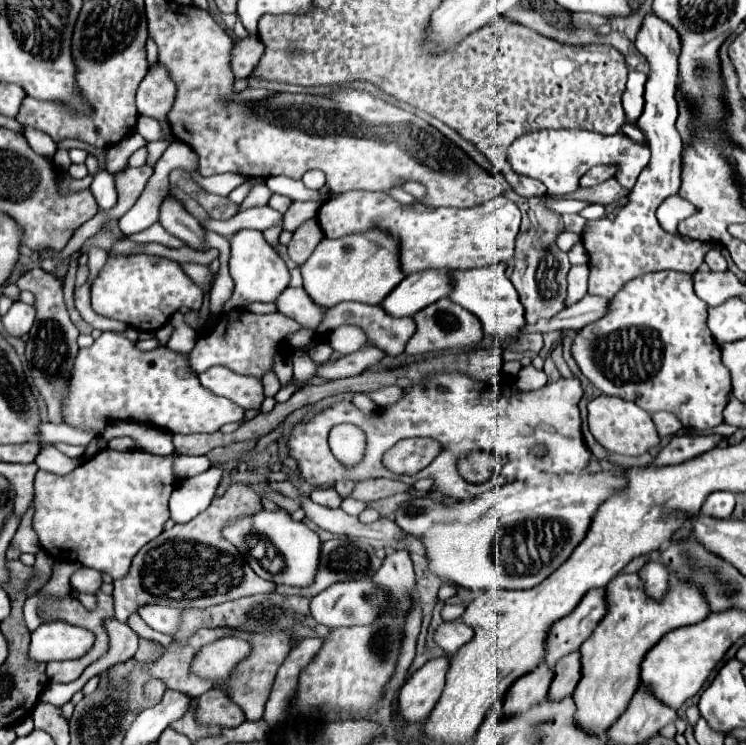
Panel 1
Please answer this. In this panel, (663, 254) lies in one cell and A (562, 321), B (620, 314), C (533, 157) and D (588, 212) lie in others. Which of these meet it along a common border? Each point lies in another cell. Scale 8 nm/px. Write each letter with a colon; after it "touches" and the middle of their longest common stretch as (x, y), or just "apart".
A: touches (599, 295)
B: touches (646, 274)
C: touches (643, 168)
D: touches (595, 219)

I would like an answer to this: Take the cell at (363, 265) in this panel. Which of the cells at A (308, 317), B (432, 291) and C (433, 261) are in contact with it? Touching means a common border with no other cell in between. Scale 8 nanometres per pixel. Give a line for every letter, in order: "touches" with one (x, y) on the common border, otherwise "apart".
A: touches (313, 299)
B: touches (393, 288)
C: touches (379, 230)

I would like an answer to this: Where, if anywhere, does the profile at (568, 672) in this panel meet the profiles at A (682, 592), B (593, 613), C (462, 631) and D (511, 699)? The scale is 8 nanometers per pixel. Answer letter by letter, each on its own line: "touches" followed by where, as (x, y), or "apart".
A: touches (581, 671)
B: touches (564, 656)
C: apart
D: touches (550, 683)

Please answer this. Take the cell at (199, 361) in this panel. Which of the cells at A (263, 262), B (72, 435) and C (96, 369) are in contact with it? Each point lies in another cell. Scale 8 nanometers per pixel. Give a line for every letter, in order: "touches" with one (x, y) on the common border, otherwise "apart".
A: touches (234, 310)
B: apart
C: touches (190, 365)

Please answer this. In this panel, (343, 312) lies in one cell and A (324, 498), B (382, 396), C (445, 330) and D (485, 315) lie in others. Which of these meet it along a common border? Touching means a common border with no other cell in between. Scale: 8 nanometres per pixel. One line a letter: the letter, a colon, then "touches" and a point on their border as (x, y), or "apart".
A: apart
B: apart
C: touches (411, 335)
D: apart

